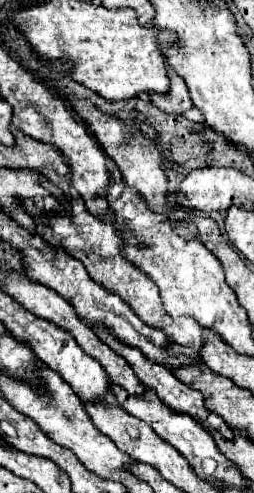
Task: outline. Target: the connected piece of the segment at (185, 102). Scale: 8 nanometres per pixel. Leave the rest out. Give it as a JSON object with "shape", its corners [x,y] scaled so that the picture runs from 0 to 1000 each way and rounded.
{"shape":[[[665,142],[665,158],[673,158],[673,183],[642,195],[594,191],[602,215],[618,215],[634,227],[657,227],[657,231],[720,231],[720,227],[752,223],[760,207],[744,199],[736,170],[681,142]]]}

